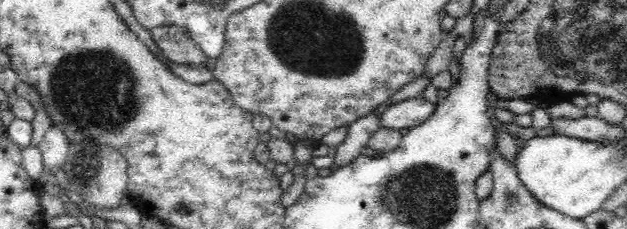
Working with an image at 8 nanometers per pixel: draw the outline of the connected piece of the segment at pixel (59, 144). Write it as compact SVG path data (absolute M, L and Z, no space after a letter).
M52 123L37 145L42 153L42 164L45 170L55 175L63 167L68 154L68 145L69 140L63 128Z

